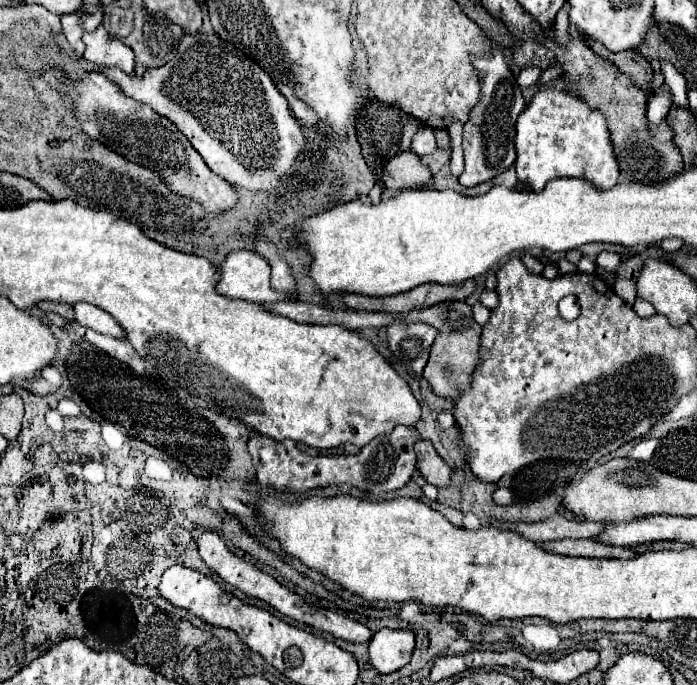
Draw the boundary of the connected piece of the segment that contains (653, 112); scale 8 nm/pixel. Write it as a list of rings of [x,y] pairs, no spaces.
[[[656,94],[656,96],[648,102],[646,118],[648,118],[650,128],[658,128],[658,124],[666,118],[670,106],[672,106],[672,102],[670,102],[670,96],[668,96],[668,94],[662,94],[662,96]]]

